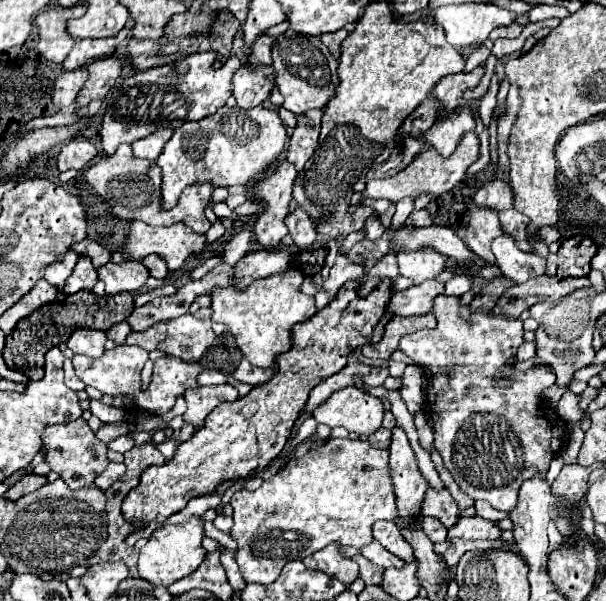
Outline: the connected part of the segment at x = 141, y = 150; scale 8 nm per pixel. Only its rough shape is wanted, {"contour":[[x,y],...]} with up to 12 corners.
{"contour":[[172,129],[152,133],[132,145],[140,159],[156,161]]}

